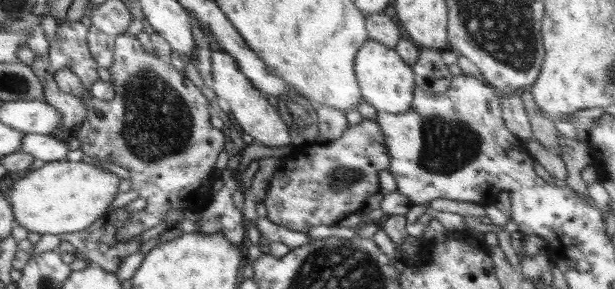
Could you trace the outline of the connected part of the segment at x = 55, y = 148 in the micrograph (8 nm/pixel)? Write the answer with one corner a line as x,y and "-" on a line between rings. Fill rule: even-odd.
27,133
23,135
19,151
32,154
44,164
57,162
69,151
67,141
57,139
48,134

